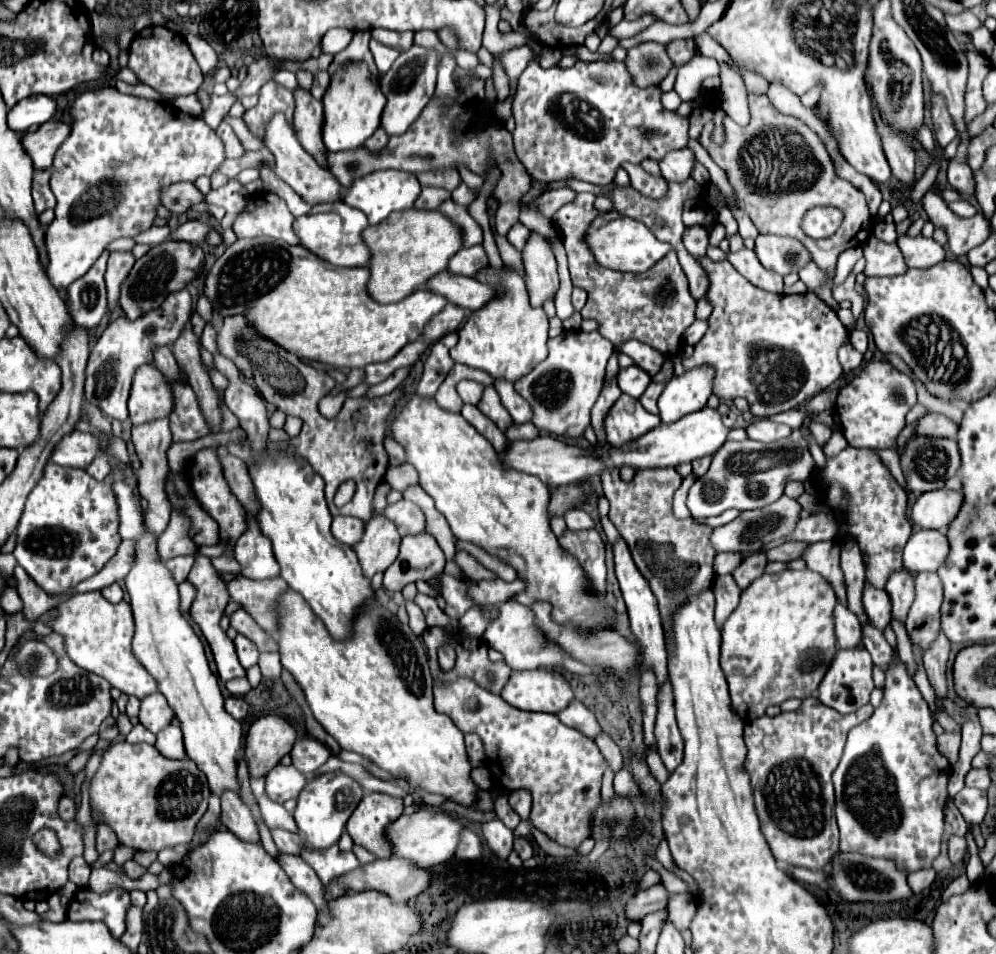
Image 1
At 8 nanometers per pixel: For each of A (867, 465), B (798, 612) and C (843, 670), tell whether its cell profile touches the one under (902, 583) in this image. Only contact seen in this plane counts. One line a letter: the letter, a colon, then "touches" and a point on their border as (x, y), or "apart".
A: touches (891, 574)
B: apart
C: apart

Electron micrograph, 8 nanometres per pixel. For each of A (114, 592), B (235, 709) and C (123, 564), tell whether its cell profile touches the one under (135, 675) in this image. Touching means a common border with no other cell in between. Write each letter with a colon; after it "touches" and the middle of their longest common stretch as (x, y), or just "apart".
A: touches (109, 600)
B: apart
C: touches (85, 591)

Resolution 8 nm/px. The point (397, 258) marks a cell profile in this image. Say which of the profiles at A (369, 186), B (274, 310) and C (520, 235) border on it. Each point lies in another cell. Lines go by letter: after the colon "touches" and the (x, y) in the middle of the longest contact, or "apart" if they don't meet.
A: touches (389, 214)
B: touches (385, 302)
C: apart

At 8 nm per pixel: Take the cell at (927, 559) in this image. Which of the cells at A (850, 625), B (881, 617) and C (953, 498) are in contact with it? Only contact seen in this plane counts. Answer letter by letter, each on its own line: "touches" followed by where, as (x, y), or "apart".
A: apart
B: apart
C: touches (931, 528)

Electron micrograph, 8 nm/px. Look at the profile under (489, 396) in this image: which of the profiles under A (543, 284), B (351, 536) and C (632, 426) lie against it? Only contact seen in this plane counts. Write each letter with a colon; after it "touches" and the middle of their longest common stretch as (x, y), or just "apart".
A: apart
B: apart
C: apart

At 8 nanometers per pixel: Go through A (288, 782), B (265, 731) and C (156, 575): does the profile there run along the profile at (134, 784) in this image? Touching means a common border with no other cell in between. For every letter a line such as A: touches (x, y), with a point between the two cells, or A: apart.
A: apart
B: apart
C: touches (201, 771)

